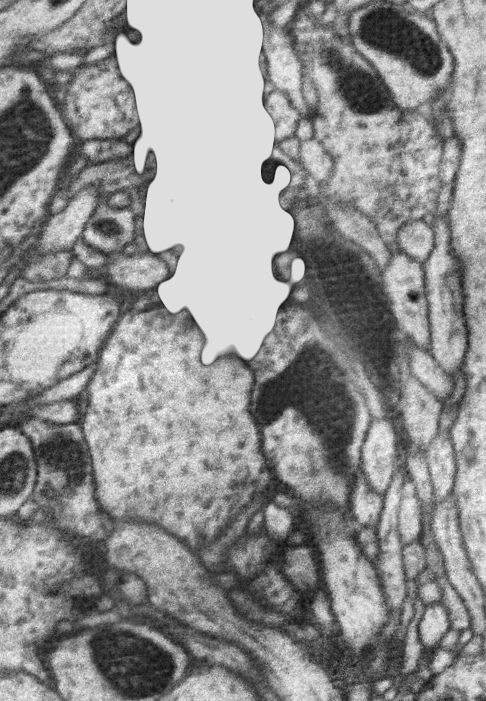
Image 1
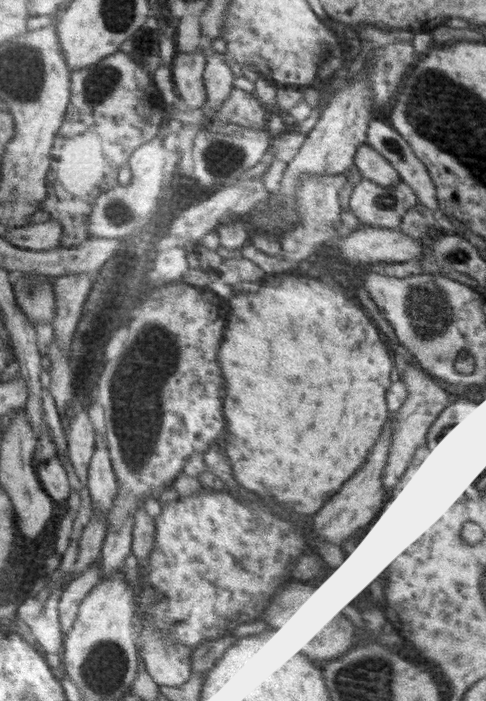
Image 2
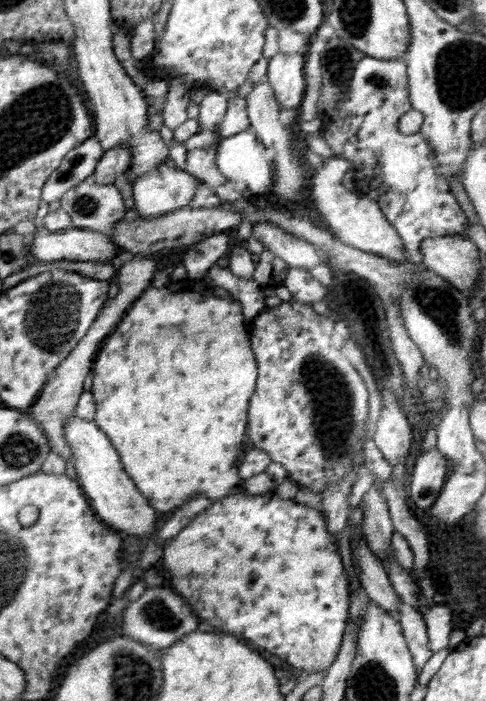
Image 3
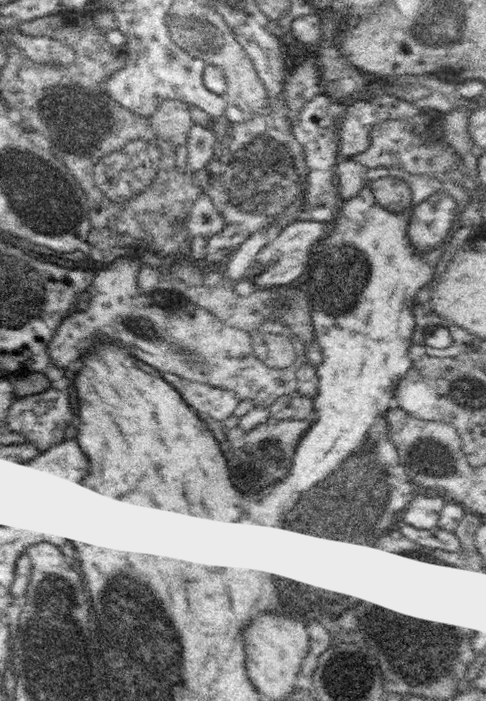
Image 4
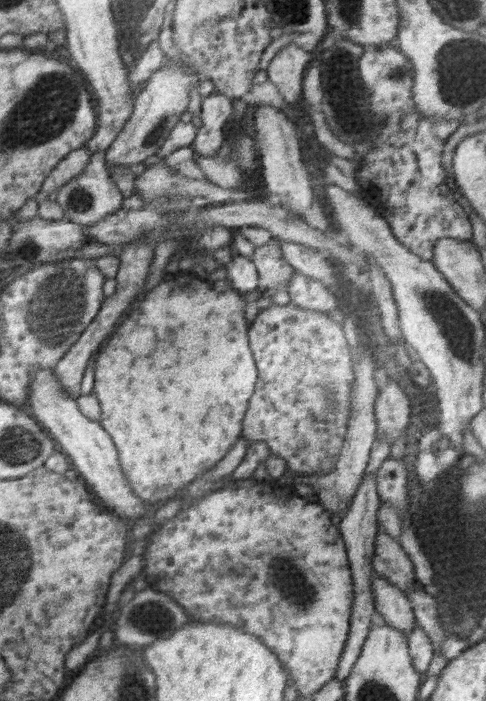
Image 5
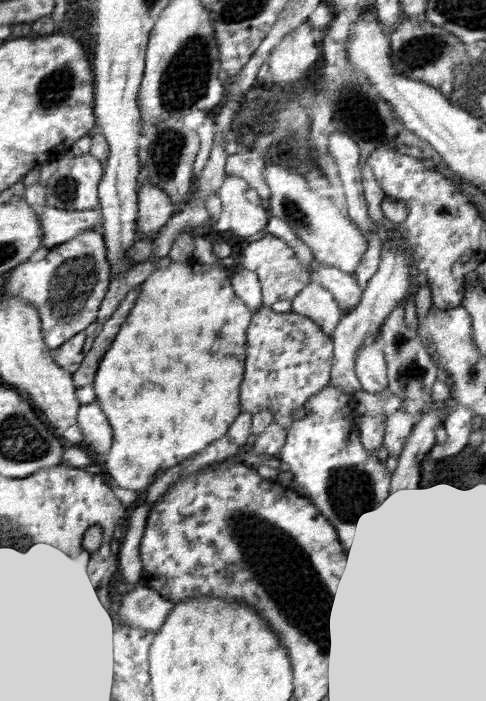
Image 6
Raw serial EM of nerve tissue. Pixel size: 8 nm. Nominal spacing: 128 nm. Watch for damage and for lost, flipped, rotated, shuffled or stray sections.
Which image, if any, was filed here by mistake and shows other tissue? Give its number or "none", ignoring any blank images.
4

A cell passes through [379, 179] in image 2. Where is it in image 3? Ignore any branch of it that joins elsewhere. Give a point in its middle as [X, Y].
[119, 162]

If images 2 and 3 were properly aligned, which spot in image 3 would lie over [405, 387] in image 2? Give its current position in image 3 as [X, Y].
[70, 399]

